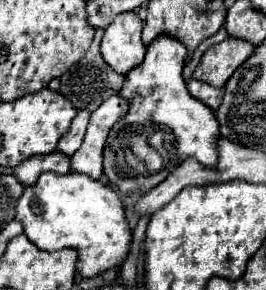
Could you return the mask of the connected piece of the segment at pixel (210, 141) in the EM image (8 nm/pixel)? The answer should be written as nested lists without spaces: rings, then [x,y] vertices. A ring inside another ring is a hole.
[[[167,35],[157,37],[155,43],[151,43],[147,47],[147,55],[145,61],[131,69],[125,75],[123,87],[119,91],[119,95],[123,99],[129,101],[129,123],[153,123],[157,127],[167,129],[169,133],[173,133],[175,137],[175,155],[169,157],[167,165],[153,173],[153,175],[145,175],[143,171],[137,173],[135,177],[119,177],[119,161],[115,157],[113,151],[107,149],[107,157],[103,161],[105,167],[105,177],[109,179],[109,183],[113,187],[117,187],[123,195],[131,195],[133,191],[149,191],[153,187],[157,187],[179,163],[183,163],[187,157],[195,157],[199,163],[203,165],[213,165],[217,161],[217,135],[219,135],[219,123],[215,119],[215,115],[211,113],[211,109],[207,109],[207,105],[203,105],[201,101],[195,101],[189,97],[189,91],[185,87],[183,81],[183,65],[185,65],[185,57],[187,57],[187,49],[181,41],[171,39]]]

